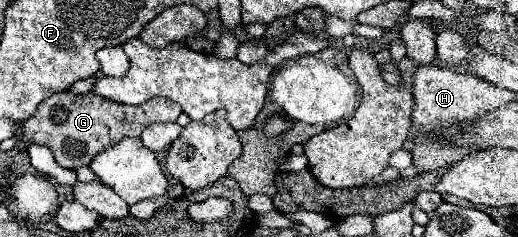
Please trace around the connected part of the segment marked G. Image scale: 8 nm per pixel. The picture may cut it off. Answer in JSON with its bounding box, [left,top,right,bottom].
[21,92,181,170]

